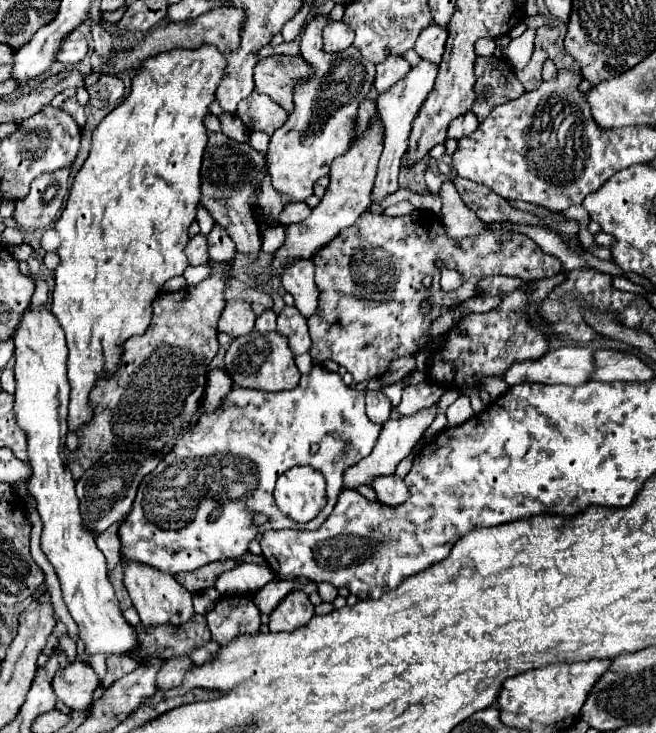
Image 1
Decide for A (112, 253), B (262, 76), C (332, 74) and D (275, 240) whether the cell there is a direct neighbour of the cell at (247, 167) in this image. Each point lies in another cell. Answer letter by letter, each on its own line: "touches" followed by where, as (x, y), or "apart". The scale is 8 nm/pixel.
A: touches (200, 167)
B: apart
C: touches (266, 162)
D: touches (262, 239)

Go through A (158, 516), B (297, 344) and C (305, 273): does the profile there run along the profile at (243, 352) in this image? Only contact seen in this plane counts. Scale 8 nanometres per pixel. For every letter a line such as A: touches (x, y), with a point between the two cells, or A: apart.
A: touches (269, 391)
B: touches (287, 341)
C: apart

